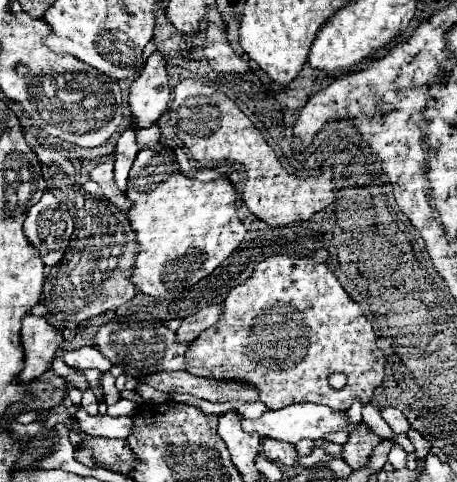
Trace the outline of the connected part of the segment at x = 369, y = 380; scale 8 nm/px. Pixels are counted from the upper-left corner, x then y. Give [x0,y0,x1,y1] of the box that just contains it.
[186,254,384,410]

